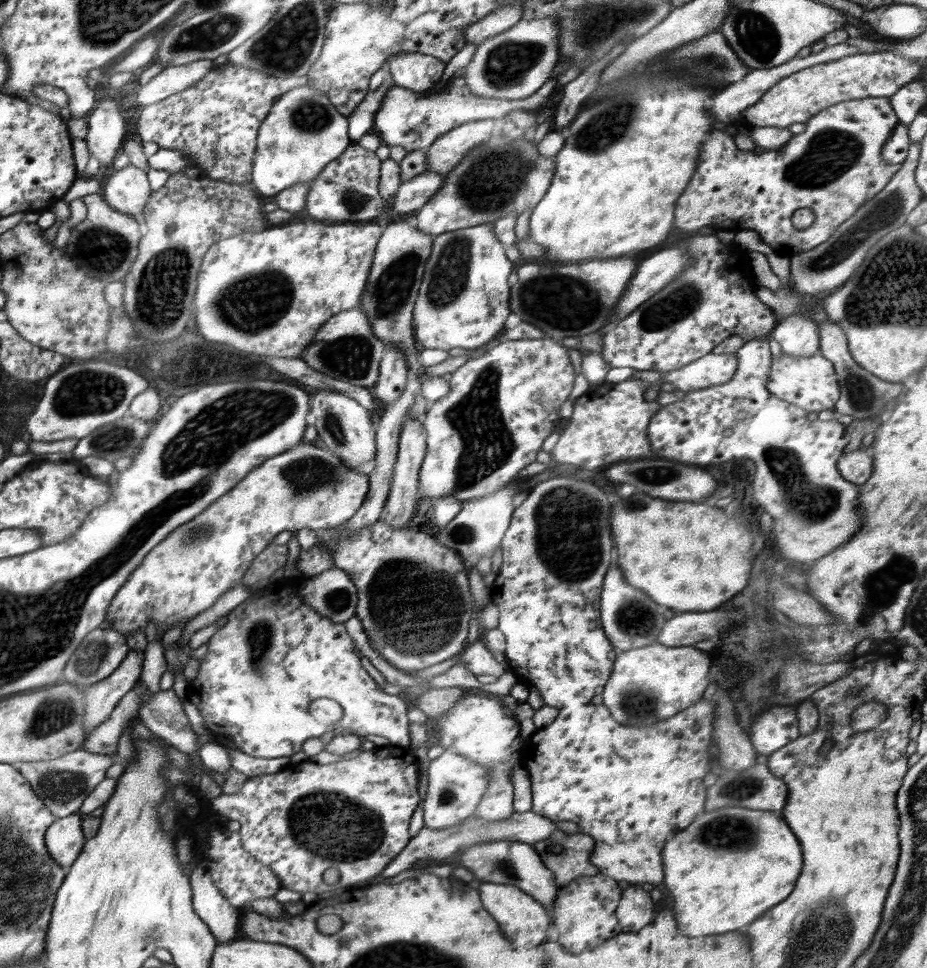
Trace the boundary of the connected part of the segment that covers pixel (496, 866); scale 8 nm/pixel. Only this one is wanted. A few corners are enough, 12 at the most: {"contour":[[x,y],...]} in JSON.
{"contour":[[476,843],[460,865],[476,884],[508,884],[552,919],[554,872],[531,844]]}

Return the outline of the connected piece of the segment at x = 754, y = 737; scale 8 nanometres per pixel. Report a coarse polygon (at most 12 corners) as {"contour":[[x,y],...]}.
{"contour":[[795,706],[772,707],[749,738],[770,755],[800,735]]}

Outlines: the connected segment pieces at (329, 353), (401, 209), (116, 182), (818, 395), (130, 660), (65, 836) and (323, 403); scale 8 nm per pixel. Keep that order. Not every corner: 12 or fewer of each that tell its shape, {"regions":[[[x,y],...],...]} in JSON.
{"regions":[[[360,307],[322,324],[300,354],[314,370],[373,387],[385,353]],[[426,171],[402,181],[390,208],[416,213],[446,175]],[[132,163],[116,170],[104,199],[137,220],[152,194]],[[819,353],[772,358],[766,389],[810,412],[833,409],[840,388]],[[144,650],[84,688],[87,735],[140,679]],[[83,817],[57,818],[45,834],[50,857],[66,872],[87,842]],[[346,393],[310,400],[326,448],[350,469],[375,458],[371,415]]]}

